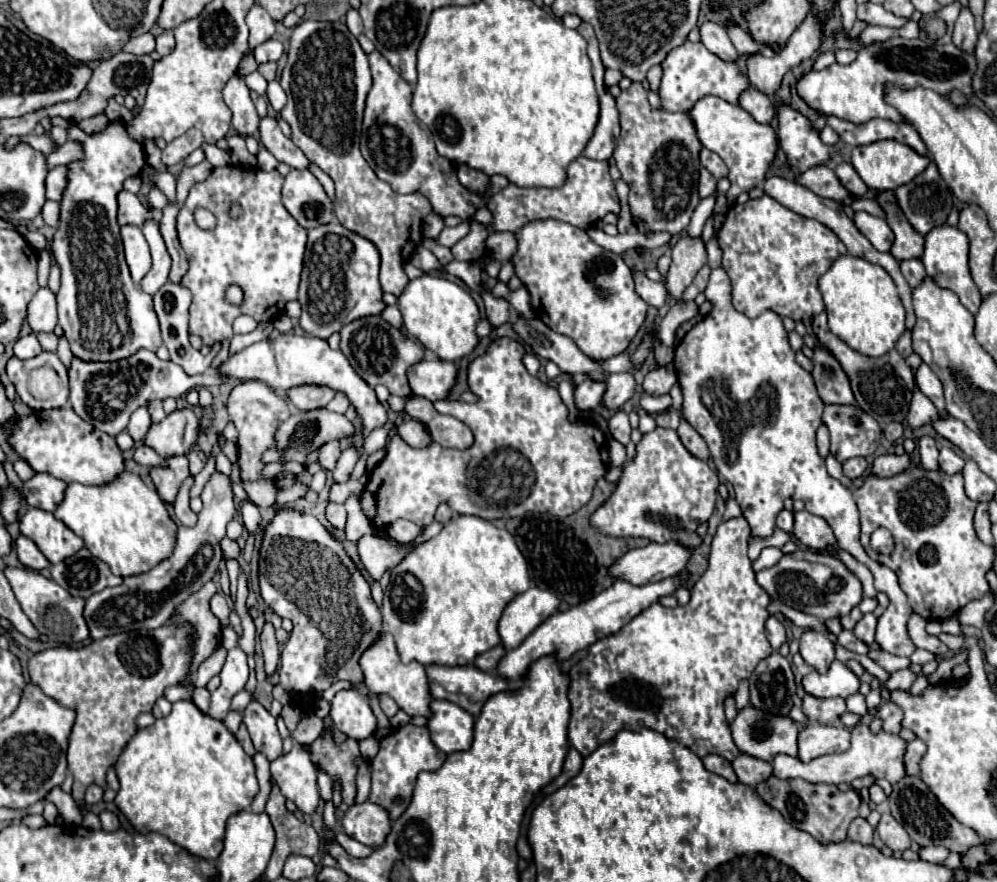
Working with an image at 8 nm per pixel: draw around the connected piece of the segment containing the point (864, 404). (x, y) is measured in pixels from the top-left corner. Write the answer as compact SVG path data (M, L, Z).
M825 311L813 317L813 331L815 331L819 343L825 349L829 349L837 357L837 361L843 365L845 373L851 379L853 395L865 413L875 417L875 421L879 421L881 427L891 421L903 421L907 417L909 405L911 405L911 393L913 393L913 371L907 367L905 359L897 353L897 349L891 349L883 357L861 355L859 351L851 349L843 339L839 339L837 335L833 335L829 331Z

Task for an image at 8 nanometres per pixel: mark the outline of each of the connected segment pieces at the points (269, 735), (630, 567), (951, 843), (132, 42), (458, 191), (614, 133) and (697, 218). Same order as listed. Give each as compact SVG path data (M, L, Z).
M251 699L251 703L245 707L243 723L247 725L255 749L259 753L265 753L269 761L283 753L283 741L277 731L277 719L257 699Z
M649 543L641 549L631 549L609 567L609 577L629 581L631 585L647 585L677 575L689 561L691 551L683 545Z
M903 777L899 783L895 783L889 805L891 805L891 815L905 827L909 837L921 847L943 845L949 851L963 855L971 847L981 845L981 837L971 827L959 823L947 809L943 809L943 805L919 777Z
M151 33L137 35L137 37L129 39L129 41L123 45L123 51L127 51L127 53L133 53L133 55L151 53L153 49L155 49L155 37L153 37Z
M379 51L369 53L369 65L373 73L373 87L367 95L361 133L361 153L365 161L377 177L387 181L397 193L419 191L431 201L433 211L439 215L459 215L467 219L485 205L485 197L463 189L457 179L455 165L437 153L431 132L419 127L417 117L411 111L411 85L395 73Z
M609 91L599 95L599 105L601 105L599 121L583 155L595 161L607 161L611 159L619 137L619 111L615 107L615 97Z
M713 193L711 197L701 199L701 203L697 205L697 209L695 209L693 217L691 217L691 223L689 223L689 227L687 227L687 235L689 235L689 237L693 237L693 239L701 237L701 231L703 231L705 221L713 215L713 207L715 207L717 197L719 197L719 193Z

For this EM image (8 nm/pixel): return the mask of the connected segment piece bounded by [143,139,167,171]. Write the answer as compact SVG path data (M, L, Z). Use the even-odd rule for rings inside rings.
M147 139L143 142L146 162L153 165L159 171L167 171L166 166L161 161L161 150L156 146L154 140Z

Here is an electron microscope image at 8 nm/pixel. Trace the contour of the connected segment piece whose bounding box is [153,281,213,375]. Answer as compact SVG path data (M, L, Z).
M167 281L155 295L153 295L153 303L155 303L155 313L159 317L159 325L161 325L161 337L163 337L163 343L167 345L169 349L169 355L171 355L171 361L181 365L185 369L185 373L189 375L197 375L197 373L203 373L209 369L211 361L213 361L213 355L201 355L199 351L195 351L191 345L189 345L189 331L187 331L187 309L191 305L191 293L187 293L187 289L183 289L181 285L175 285L171 281Z

